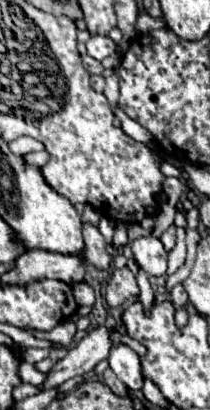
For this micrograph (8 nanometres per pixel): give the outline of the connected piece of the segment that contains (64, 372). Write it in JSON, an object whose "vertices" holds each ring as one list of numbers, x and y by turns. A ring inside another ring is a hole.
{"vertices":[[106,327,92,329,74,349,68,349,64,359,60,359,46,373,46,381,42,385,38,385,38,389,52,389,76,375,92,371,102,359,108,359,110,347,112,347,112,343,110,343,108,329]]}

